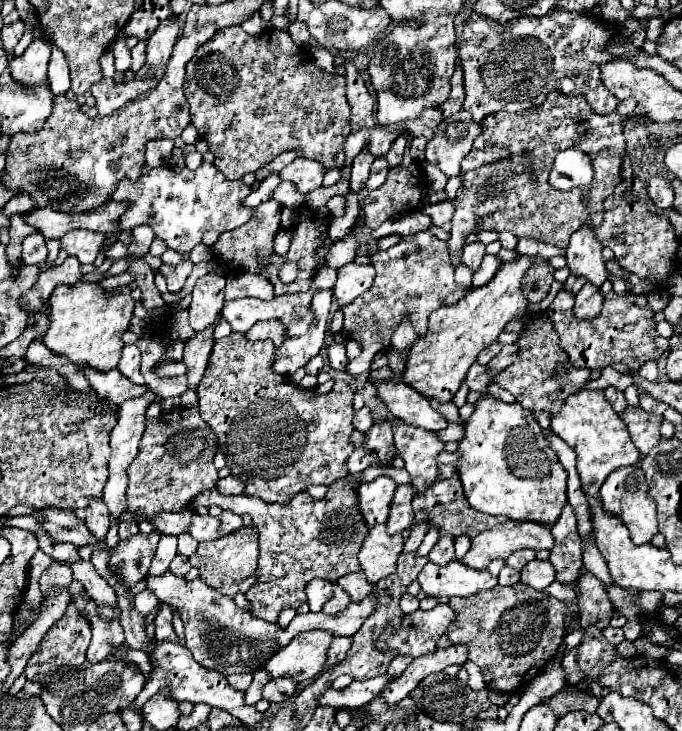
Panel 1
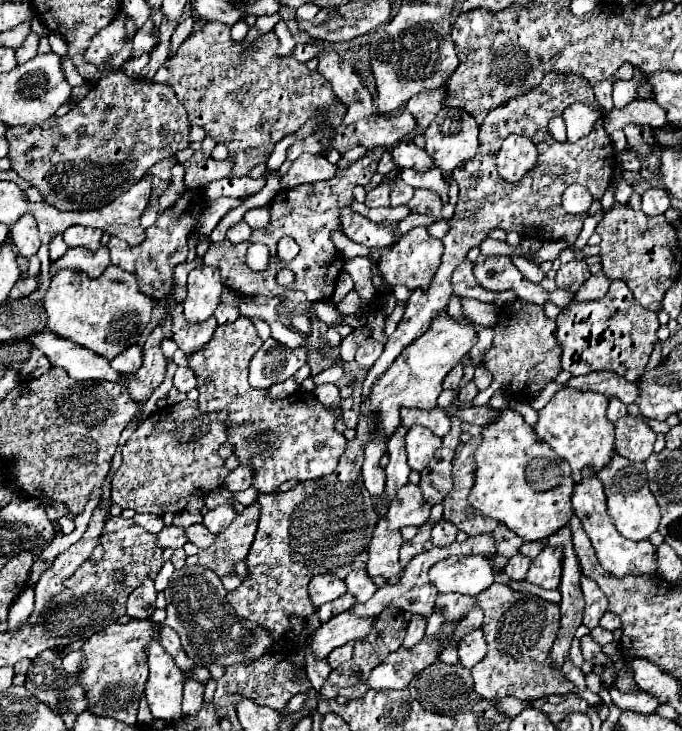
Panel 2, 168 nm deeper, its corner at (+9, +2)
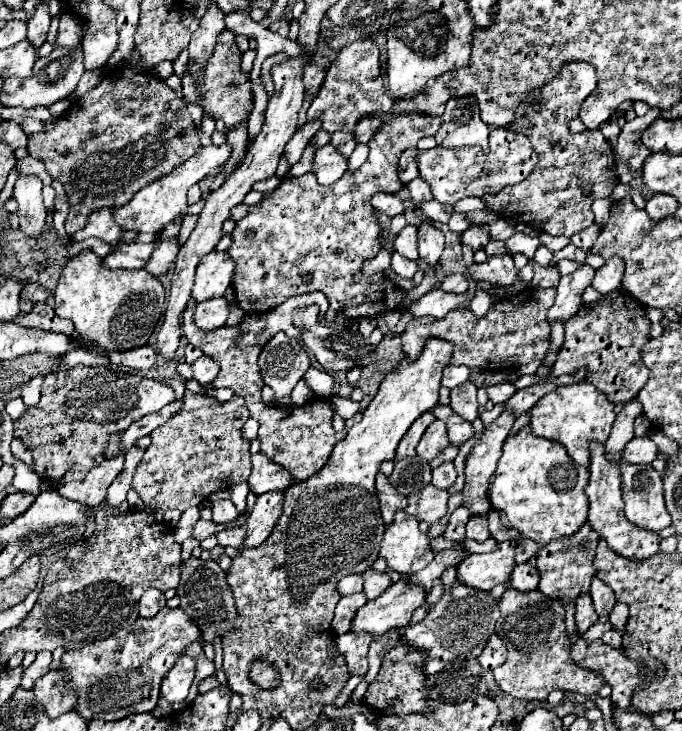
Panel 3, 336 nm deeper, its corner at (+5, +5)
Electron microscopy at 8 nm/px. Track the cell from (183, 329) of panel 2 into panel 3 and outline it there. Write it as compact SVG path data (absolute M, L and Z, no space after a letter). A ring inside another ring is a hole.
M214 297L212 301L198 303L196 313L194 313L194 321L200 329L212 331L212 329L226 325L228 313L230 313L230 303L224 297Z

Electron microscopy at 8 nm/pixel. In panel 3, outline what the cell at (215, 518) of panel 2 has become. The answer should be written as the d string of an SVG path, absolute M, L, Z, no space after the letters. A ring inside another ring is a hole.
M230 499L212 501L212 519L216 523L230 523L238 517L238 509Z

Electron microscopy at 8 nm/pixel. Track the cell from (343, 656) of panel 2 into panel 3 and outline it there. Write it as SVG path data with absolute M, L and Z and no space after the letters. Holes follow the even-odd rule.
M344 633L336 637L338 651L346 657L346 665L352 675L366 675L368 671L368 649L372 643L370 633Z

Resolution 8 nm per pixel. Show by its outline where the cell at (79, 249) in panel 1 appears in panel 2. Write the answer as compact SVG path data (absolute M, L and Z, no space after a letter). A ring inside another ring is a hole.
M72 226L64 232L64 242L72 248L72 246L82 246L92 250L100 248L100 238L102 232L98 228L86 228L86 226Z

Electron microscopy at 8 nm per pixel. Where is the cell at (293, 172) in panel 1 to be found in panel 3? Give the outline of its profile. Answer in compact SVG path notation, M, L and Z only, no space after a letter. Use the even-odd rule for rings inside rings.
M324 145L316 151L314 173L320 185L334 185L348 169L348 157L344 157L334 145Z

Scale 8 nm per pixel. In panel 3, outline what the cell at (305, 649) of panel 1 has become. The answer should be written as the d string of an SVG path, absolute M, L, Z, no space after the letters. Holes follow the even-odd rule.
M400 579L384 595L368 601L358 609L350 631L368 631L382 635L388 629L402 629L410 623L412 613L426 601L420 585L408 585L408 579Z

